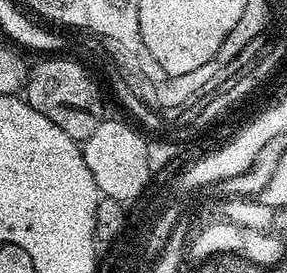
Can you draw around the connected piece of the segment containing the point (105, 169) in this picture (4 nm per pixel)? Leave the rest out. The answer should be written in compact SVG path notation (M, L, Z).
M103 119L96 131L81 142L80 148L84 163L88 163L88 171L92 171L92 179L96 179L96 187L101 196L131 203L142 192L147 192L146 145L130 129L126 129L126 119Z

